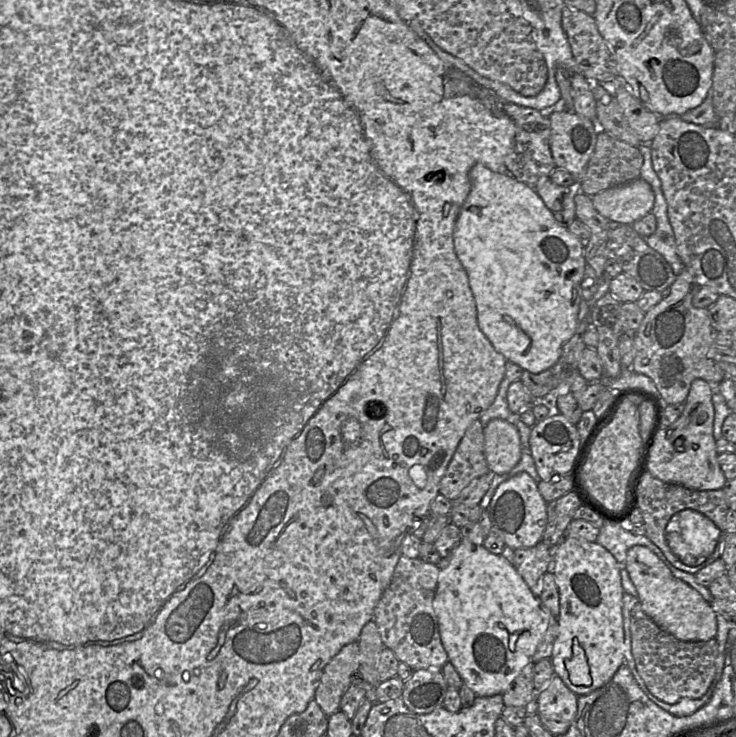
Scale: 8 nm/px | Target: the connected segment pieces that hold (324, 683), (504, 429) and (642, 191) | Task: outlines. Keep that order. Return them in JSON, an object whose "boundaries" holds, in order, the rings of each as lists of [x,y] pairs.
{"boundaries":[[[[359,644],[345,645],[325,666],[314,699],[327,717],[340,710],[342,696],[359,670]]],[[[496,418],[489,421],[484,427],[484,455],[491,473],[509,473],[522,456],[517,427],[508,420]]],[[[641,177],[590,197],[603,217],[625,225],[632,225],[651,213],[654,205],[654,192]]]]}

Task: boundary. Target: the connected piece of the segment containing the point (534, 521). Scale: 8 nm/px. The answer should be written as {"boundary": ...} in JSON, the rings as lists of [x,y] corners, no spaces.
{"boundary":[[[520,472],[499,484],[487,508],[491,531],[512,549],[530,548],[542,541],[547,523],[547,502],[538,490],[538,484],[527,472]]]}

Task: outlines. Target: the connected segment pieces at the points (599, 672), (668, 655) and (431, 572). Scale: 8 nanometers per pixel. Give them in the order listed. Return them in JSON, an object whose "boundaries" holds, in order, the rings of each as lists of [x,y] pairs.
{"boundaries":[[[[565,537],[552,549],[550,570],[559,590],[560,611],[557,636],[550,661],[556,676],[576,695],[585,695],[605,686],[624,663],[623,594],[619,563],[597,542]]],[[[640,601],[631,611],[631,651],[638,675],[648,691],[667,704],[674,704],[683,698],[699,699],[710,688],[716,675],[718,643],[715,638],[708,641],[684,642],[660,629],[644,612]]],[[[400,556],[388,585],[384,589],[374,610],[374,618],[384,647],[391,649],[400,662],[406,663],[413,671],[419,669],[439,669],[449,661],[448,654],[441,641],[438,620],[434,609],[439,566],[426,563],[418,558]]]]}

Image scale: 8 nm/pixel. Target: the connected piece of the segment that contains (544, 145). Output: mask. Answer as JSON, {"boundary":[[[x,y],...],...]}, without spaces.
{"boundary":[[[503,103],[503,109],[516,126],[514,145],[505,160],[506,173],[534,189],[539,181],[550,178],[550,174],[556,168],[550,148],[549,118],[536,109],[514,103]]]}

